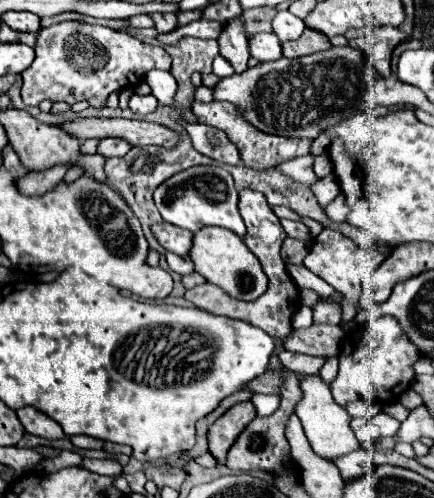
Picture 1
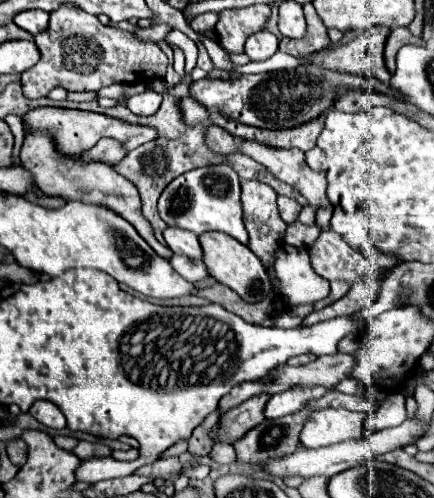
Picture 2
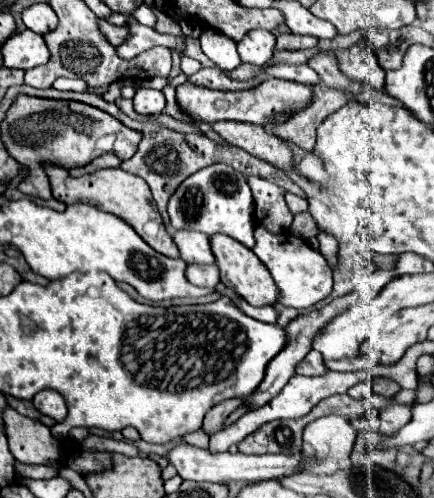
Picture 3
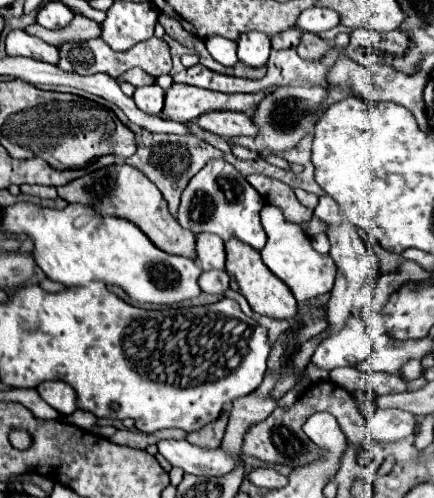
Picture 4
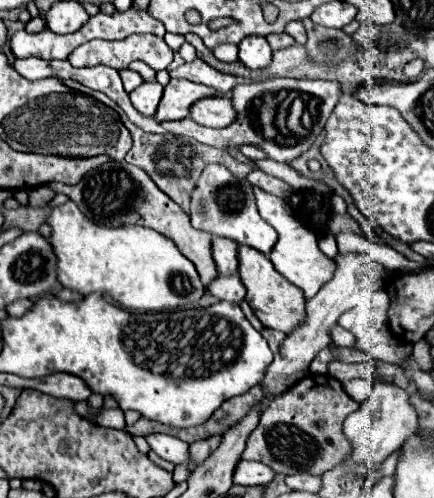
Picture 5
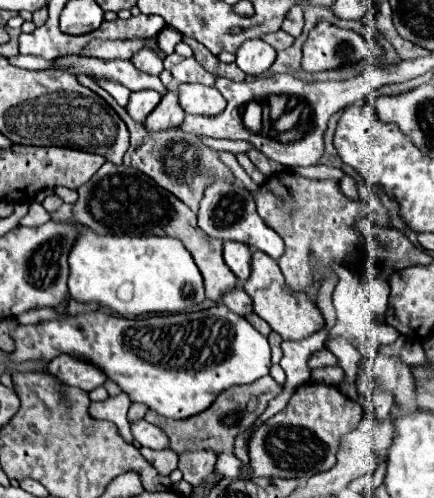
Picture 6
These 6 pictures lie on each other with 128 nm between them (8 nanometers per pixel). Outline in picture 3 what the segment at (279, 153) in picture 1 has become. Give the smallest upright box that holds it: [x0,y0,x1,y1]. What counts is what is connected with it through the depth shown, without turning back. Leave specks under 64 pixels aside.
[272,85,351,150]

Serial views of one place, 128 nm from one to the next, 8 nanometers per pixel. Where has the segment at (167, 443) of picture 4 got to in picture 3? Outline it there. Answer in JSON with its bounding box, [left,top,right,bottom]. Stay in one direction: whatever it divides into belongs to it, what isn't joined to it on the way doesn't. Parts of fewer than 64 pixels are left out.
[168,442,304,482]

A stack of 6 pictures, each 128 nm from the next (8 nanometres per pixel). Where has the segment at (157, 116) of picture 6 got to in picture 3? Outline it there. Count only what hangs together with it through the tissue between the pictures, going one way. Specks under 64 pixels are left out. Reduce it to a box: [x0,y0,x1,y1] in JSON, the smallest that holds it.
[176,78,312,124]

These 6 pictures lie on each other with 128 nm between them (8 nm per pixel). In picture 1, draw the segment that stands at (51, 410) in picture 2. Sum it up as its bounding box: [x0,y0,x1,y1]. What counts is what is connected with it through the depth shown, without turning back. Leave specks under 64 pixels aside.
[16,406,64,438]

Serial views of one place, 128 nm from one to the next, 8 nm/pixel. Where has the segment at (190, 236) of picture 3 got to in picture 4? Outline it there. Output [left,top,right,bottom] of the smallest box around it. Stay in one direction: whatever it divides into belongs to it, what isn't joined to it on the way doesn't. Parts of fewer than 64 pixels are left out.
[196,232,226,270]

